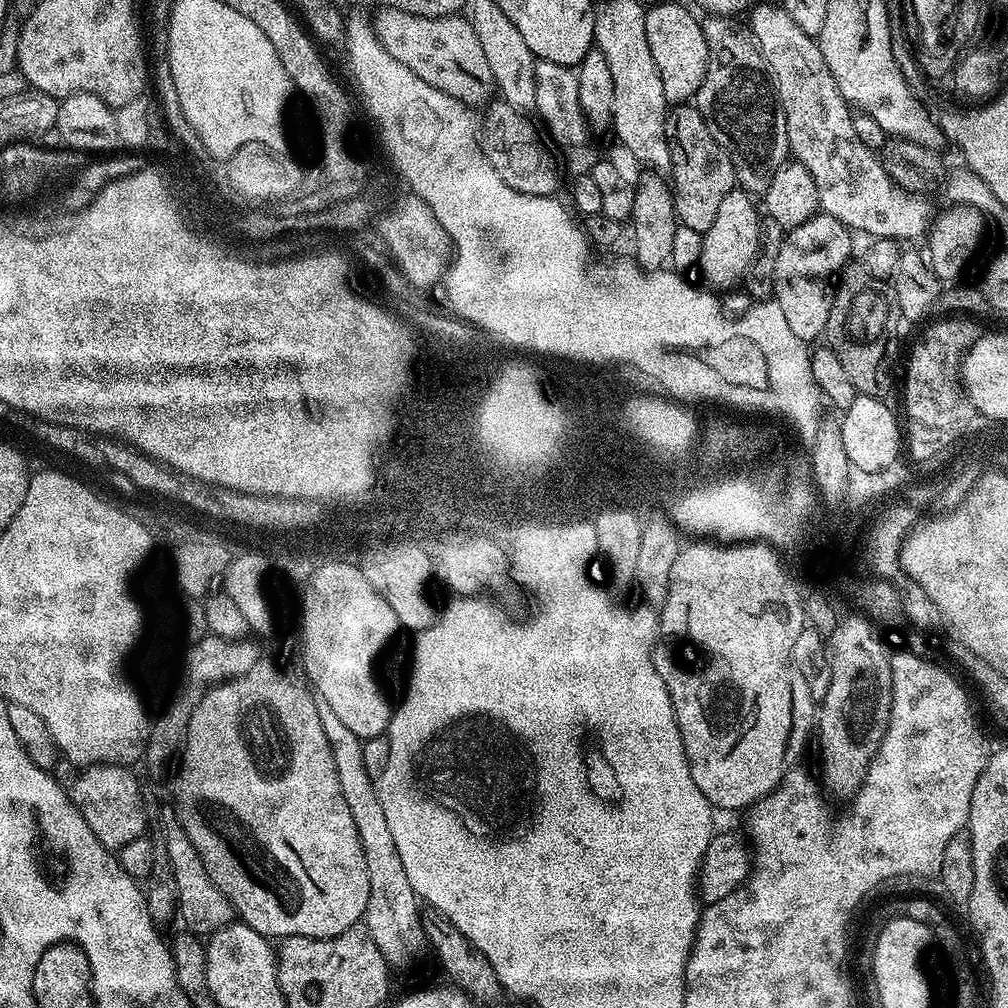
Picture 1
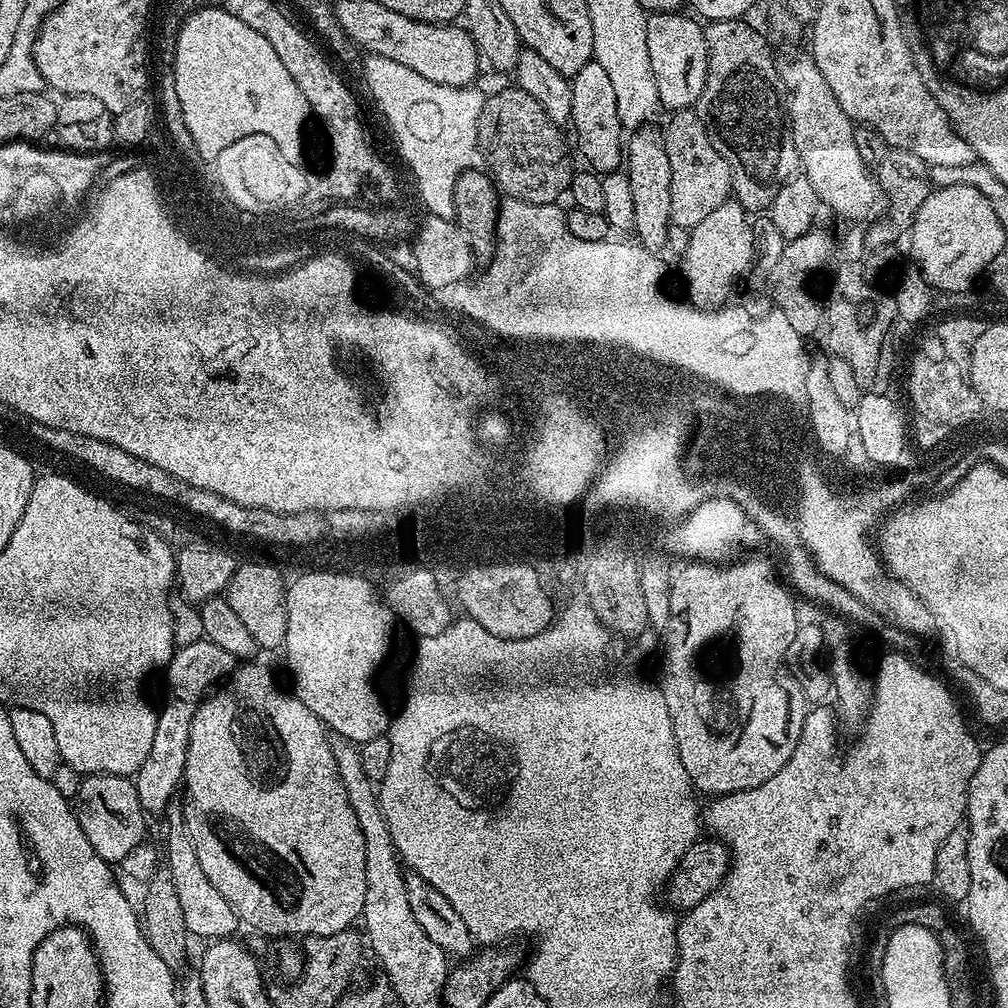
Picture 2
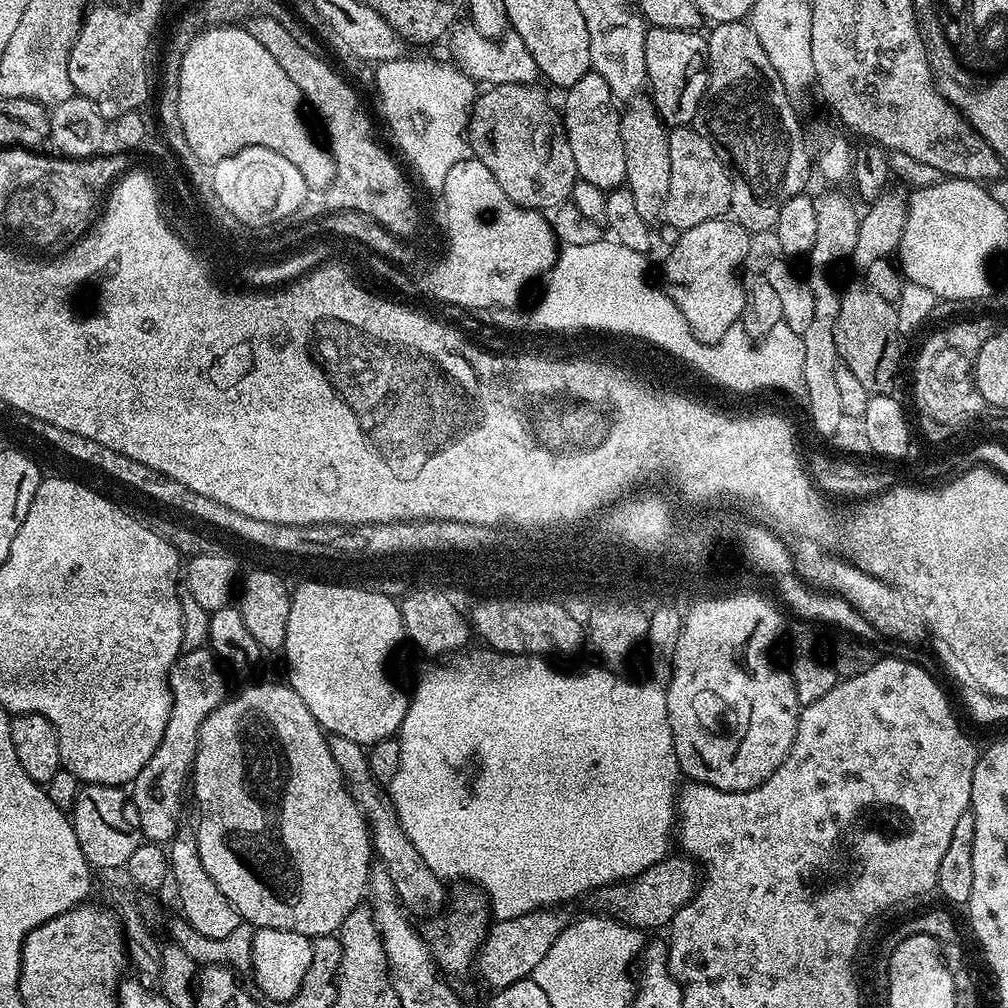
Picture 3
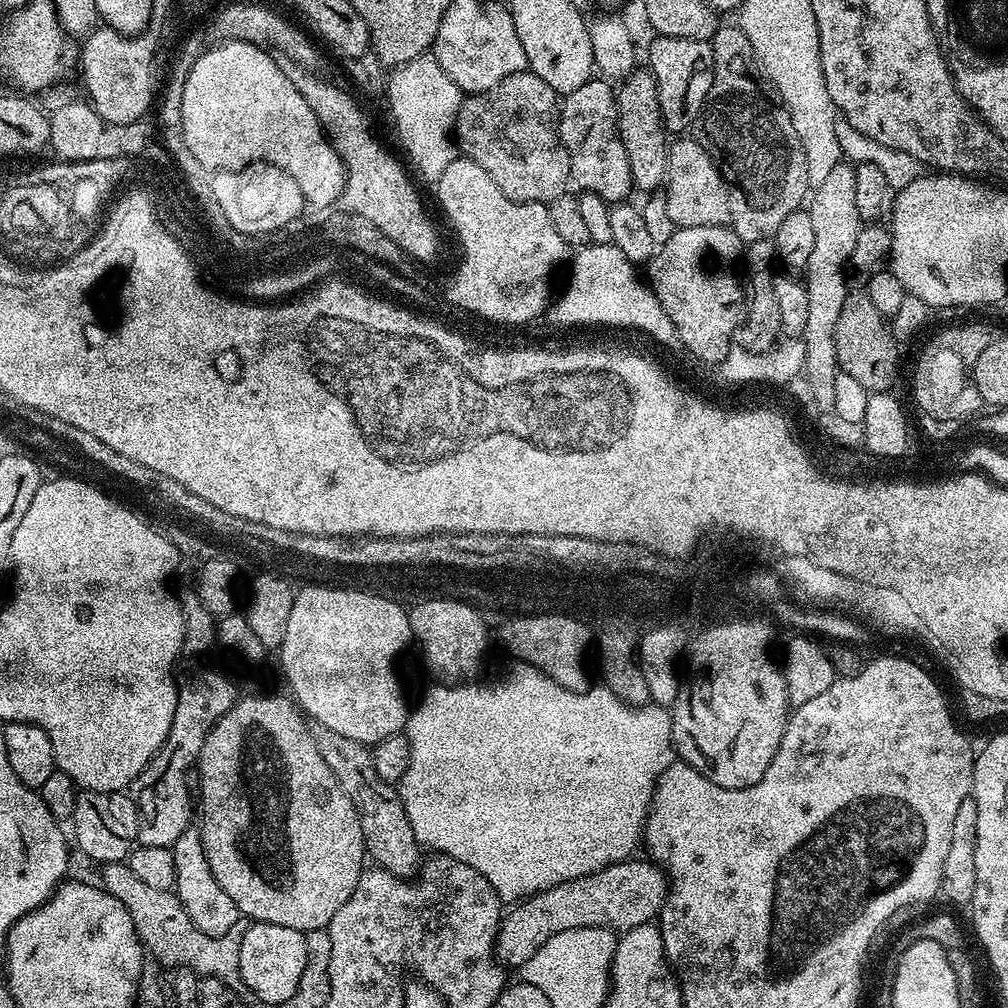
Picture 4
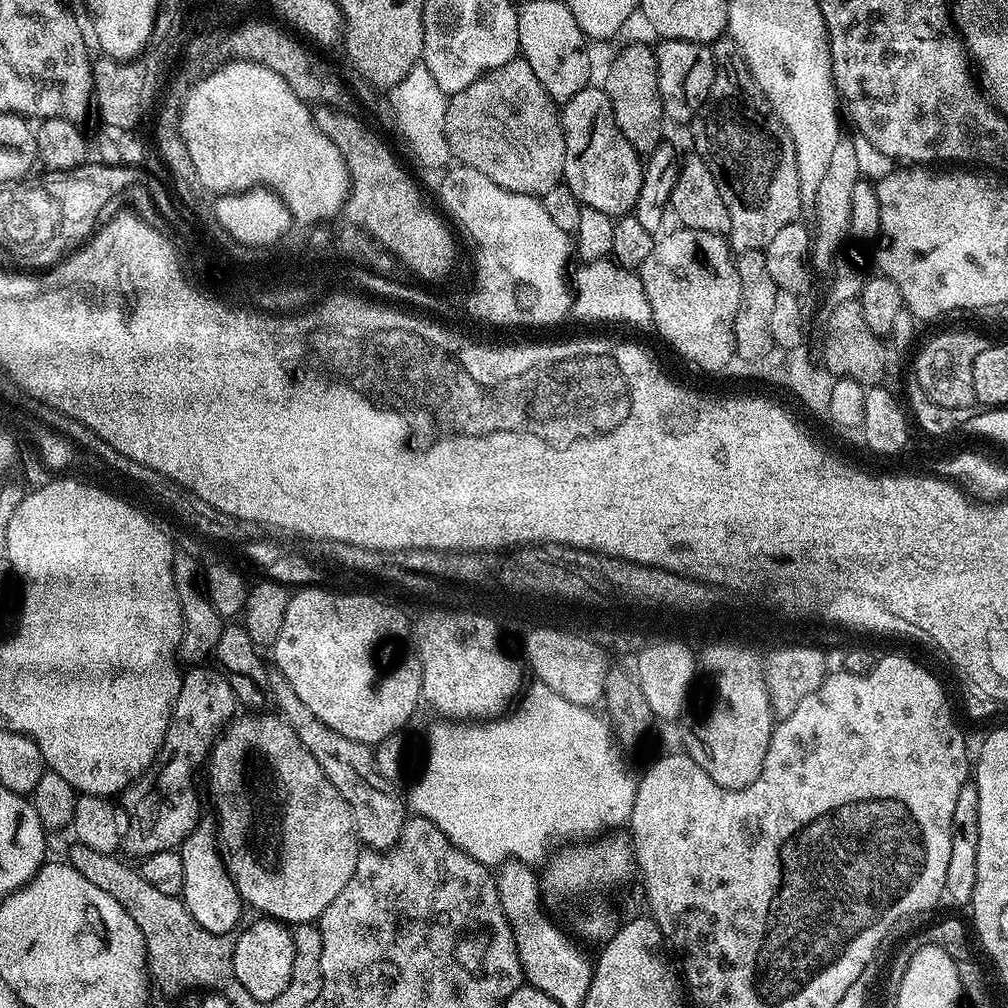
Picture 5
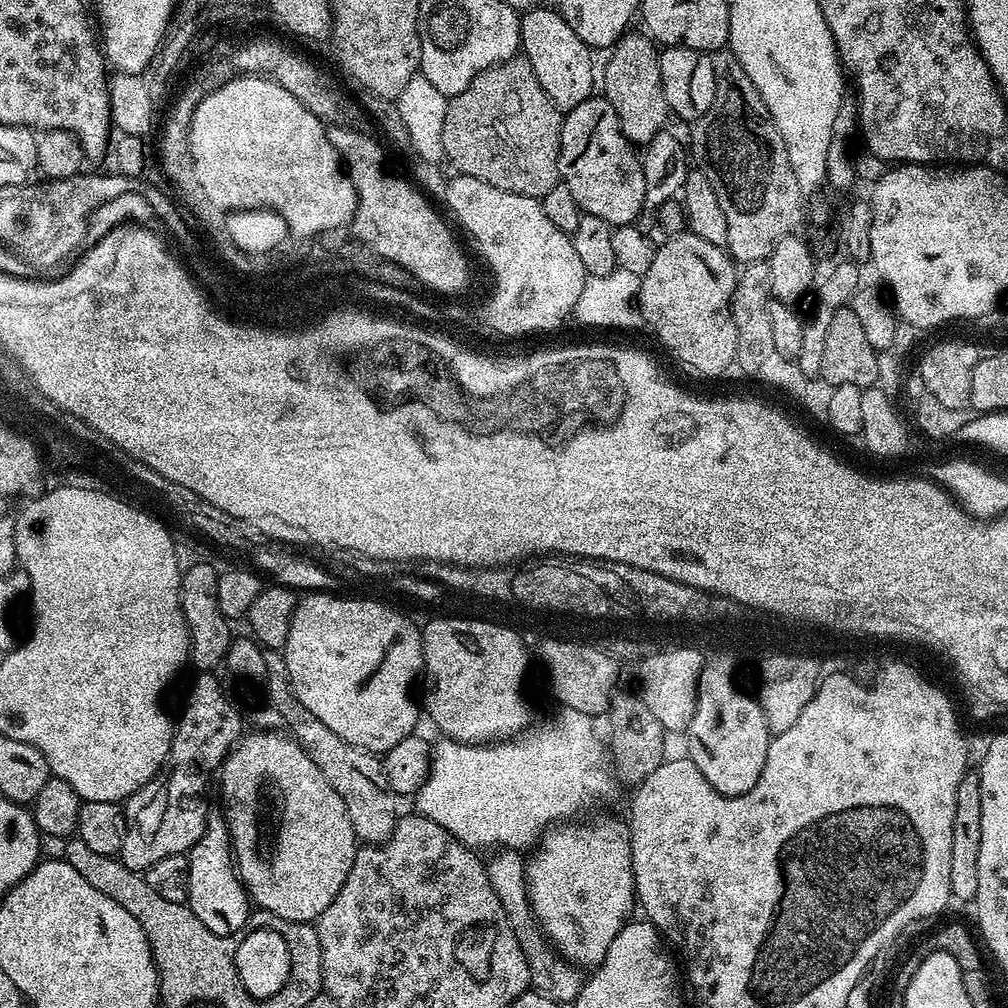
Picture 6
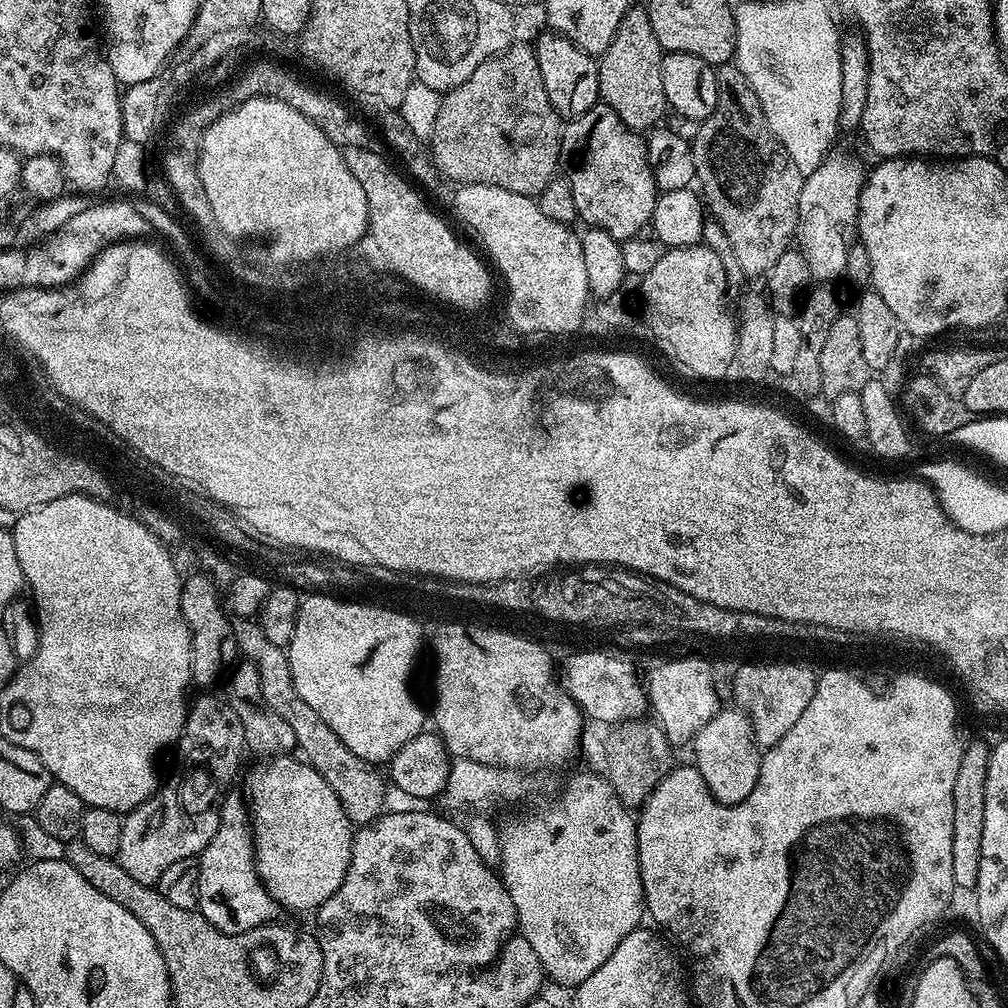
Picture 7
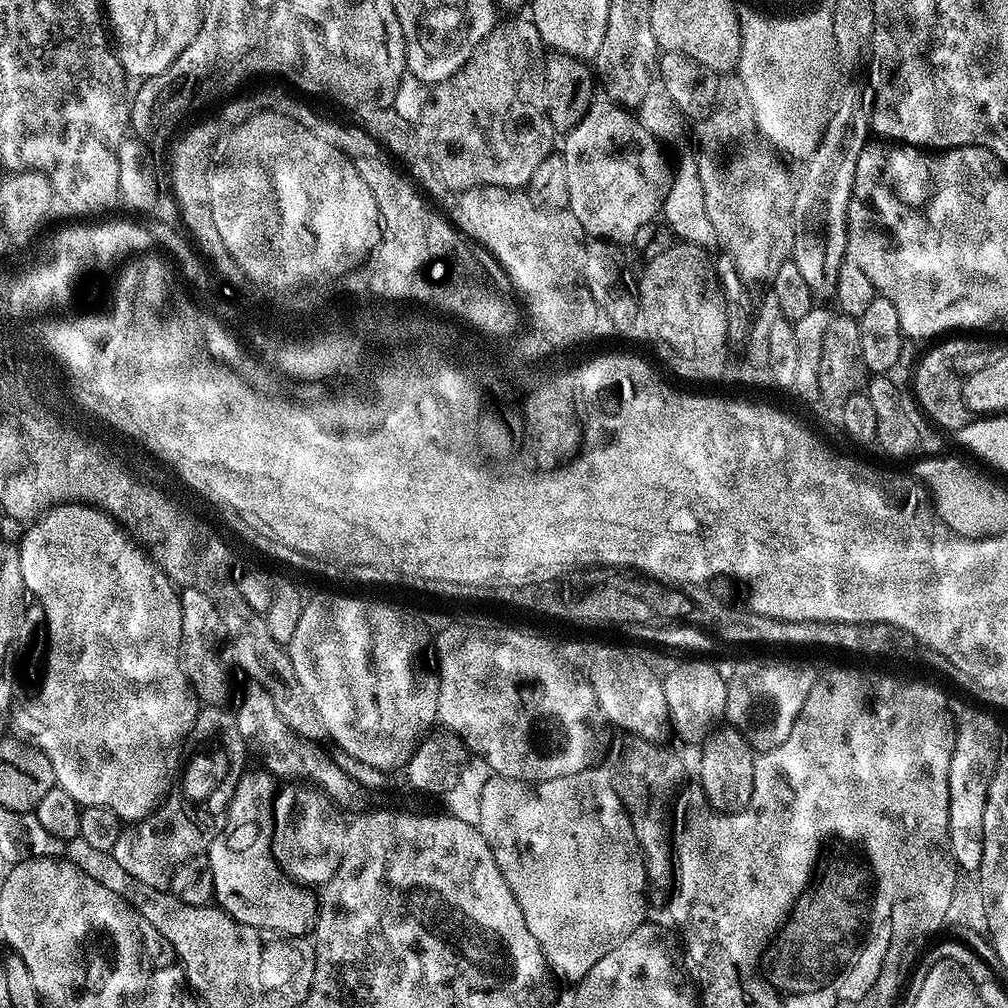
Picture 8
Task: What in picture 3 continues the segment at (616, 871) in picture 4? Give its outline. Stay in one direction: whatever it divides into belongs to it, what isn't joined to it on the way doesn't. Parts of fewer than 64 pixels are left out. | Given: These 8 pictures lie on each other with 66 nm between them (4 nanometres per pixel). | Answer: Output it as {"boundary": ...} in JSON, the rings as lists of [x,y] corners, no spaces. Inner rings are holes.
{"boundary":[[[672,854],[660,863],[650,866],[645,872],[639,872],[631,880],[621,880],[605,887],[599,896],[601,895],[601,902],[609,908],[605,909],[615,919],[623,920],[624,923],[641,930],[660,927],[663,929],[672,923],[676,911],[692,900],[697,887],[697,865],[682,854]],[[549,906],[521,916],[497,919],[489,927],[488,933],[484,935],[484,943],[474,961],[474,972],[489,984],[489,989],[499,990],[531,977],[538,962],[546,958],[546,950],[554,946],[558,934],[562,934],[562,930],[570,923],[570,916],[560,911],[564,910]]]}

